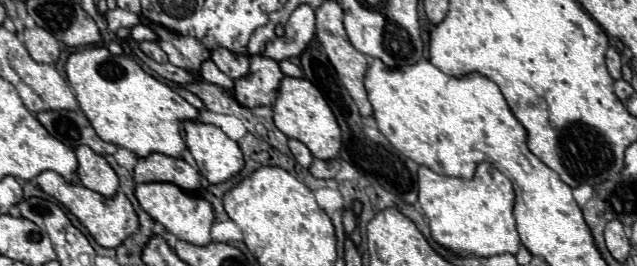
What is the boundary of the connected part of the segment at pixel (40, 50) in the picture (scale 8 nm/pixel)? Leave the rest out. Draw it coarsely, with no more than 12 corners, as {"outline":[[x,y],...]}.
{"outline":[[24,30],[24,46],[36,62],[56,64],[58,40],[48,30]]}

